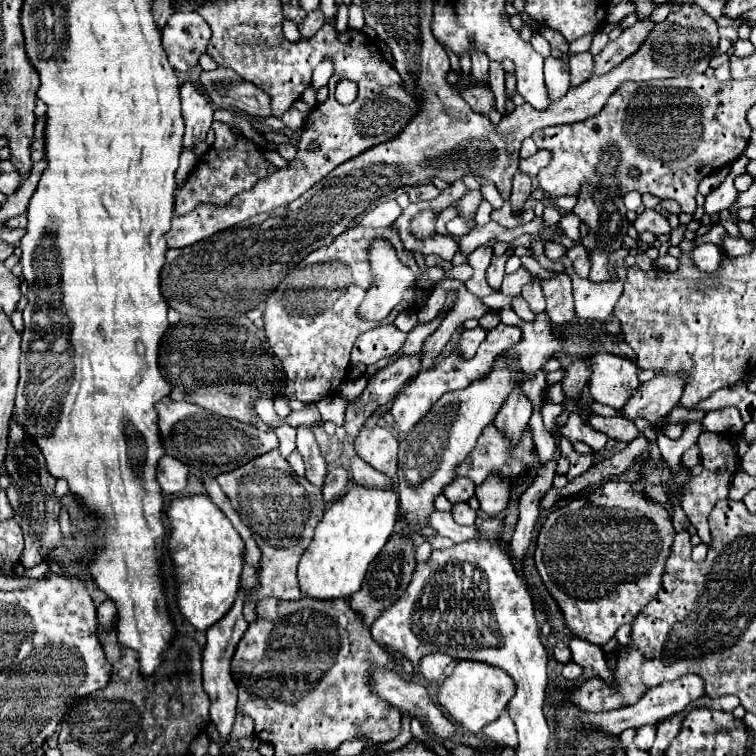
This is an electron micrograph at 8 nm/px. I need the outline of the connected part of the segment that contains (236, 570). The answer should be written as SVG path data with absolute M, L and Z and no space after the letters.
M203 494L175 496L167 506L167 518L171 524L169 554L179 612L197 630L207 630L233 606L239 590L245 544L227 516Z

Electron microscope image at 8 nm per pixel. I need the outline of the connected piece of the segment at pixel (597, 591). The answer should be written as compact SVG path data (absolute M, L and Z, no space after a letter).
M615 478L603 482L595 490L583 492L581 500L575 498L549 510L537 536L535 566L543 584L563 610L569 630L583 640L603 646L615 636L619 626L631 624L633 616L637 616L637 612L641 612L641 608L659 592L665 556L669 556L673 536L671 514L665 512L665 508L657 508L657 504L649 504L639 490L633 490L631 482Z

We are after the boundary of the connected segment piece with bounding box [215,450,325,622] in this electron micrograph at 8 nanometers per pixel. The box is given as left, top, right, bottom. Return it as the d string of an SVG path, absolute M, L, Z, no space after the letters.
M271 450L259 458L255 458L245 472L225 472L219 474L215 478L221 486L221 490L227 494L227 498L231 500L233 508L239 512L241 520L249 526L249 530L253 532L253 538L257 542L257 546L261 548L261 570L259 570L259 584L257 588L253 588L245 600L245 620L247 622L255 622L257 614L255 614L255 606L261 598L265 596L273 596L279 600L301 600L305 594L299 588L299 580L297 580L297 564L303 556L303 552L307 550L307 546L311 544L313 538L313 530L317 526L317 522L321 520L323 512L325 512L325 504L321 498L321 490L311 484L307 478L299 478L287 464L287 460L283 456L277 456L277 450Z

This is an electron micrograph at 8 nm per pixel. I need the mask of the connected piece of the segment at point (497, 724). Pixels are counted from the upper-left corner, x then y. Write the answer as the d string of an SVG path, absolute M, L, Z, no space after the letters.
M507 710L491 724L487 724L481 730L485 736L489 736L491 740L495 740L497 744L505 746L505 748L517 748L517 732L515 732L515 724L509 718Z

